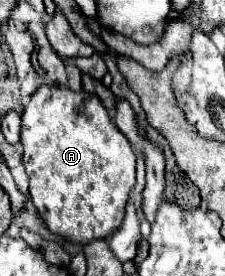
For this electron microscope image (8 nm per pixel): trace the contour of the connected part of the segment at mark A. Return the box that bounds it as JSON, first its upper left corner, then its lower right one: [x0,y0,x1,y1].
[20,87,136,245]

